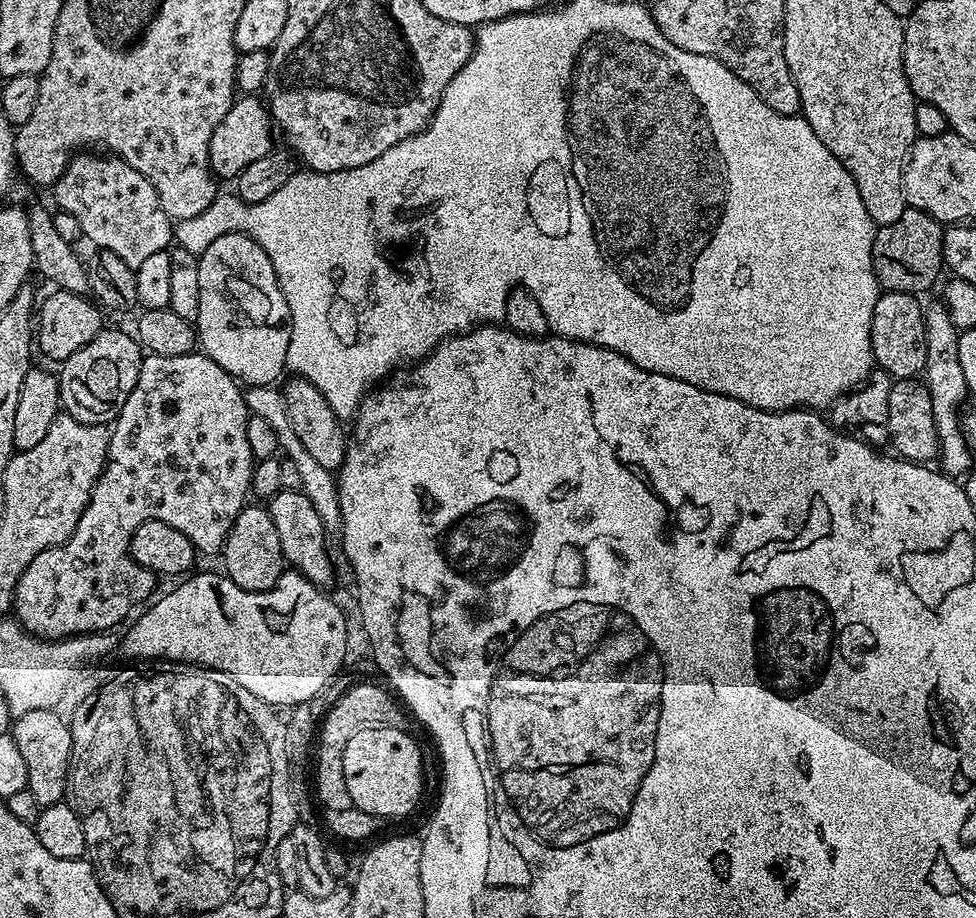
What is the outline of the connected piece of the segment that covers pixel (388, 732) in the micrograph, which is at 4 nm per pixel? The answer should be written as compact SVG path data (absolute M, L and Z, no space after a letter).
M403 727L363 728L346 742L342 774L346 774L353 808L381 818L408 816L415 810L424 792L424 760L419 746L404 731Z

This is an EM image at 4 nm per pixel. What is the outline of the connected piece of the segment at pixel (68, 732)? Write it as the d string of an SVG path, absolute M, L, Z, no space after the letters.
M47 708L46 710L30 710L30 714L15 717L10 724L10 734L14 742L18 742L18 750L26 762L27 788L34 798L38 798L41 806L59 804L65 799L68 790L68 767L72 765L72 730L67 719L59 716L59 711Z

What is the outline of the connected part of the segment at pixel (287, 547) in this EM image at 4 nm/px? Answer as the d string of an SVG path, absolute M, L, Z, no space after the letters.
M281 488L280 492L274 494L266 504L270 518L274 518L274 526L278 529L285 561L310 582L328 586L332 580L332 556L328 553L329 533L324 530L324 523L314 502L310 502L310 498L306 498L304 492L292 488Z

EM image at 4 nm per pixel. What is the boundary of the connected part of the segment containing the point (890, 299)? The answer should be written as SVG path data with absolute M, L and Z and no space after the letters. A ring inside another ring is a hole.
M884 290L874 302L874 310L870 318L872 359L875 367L892 377L893 381L919 377L926 368L925 309L916 300L919 299L910 292Z

